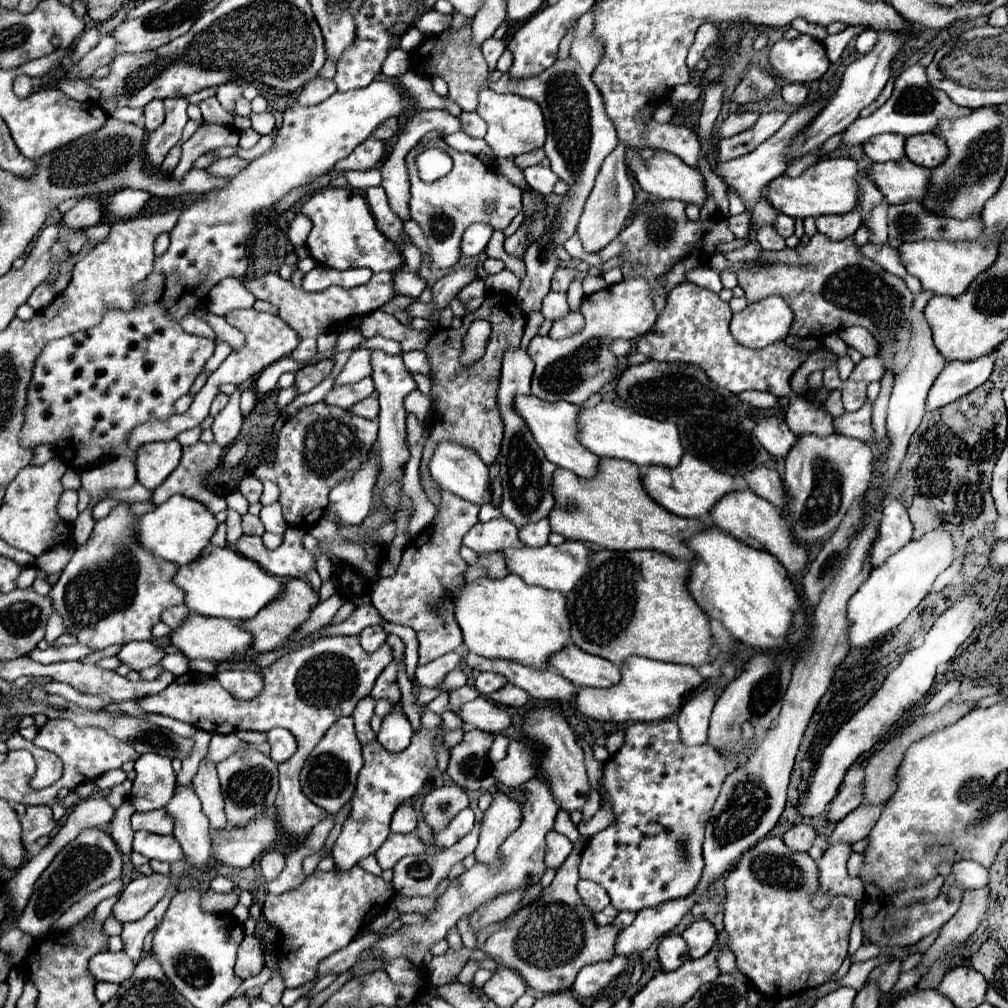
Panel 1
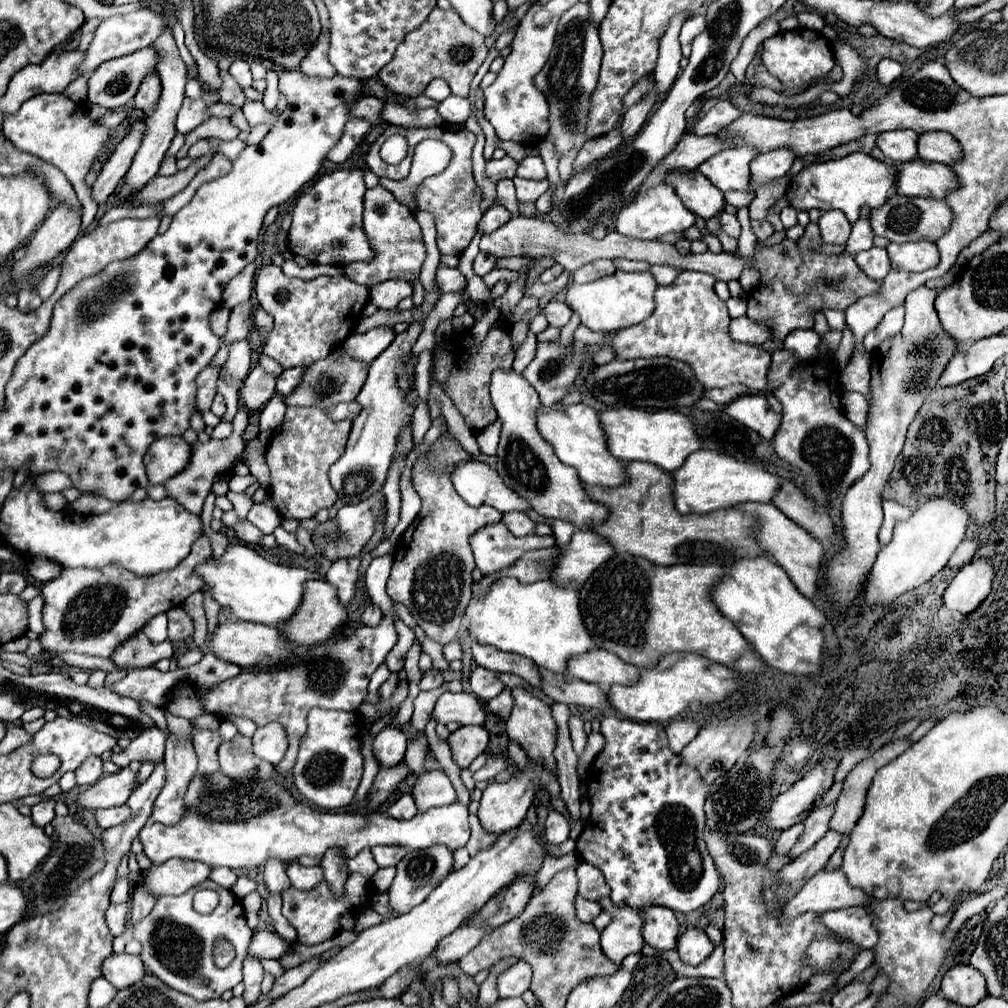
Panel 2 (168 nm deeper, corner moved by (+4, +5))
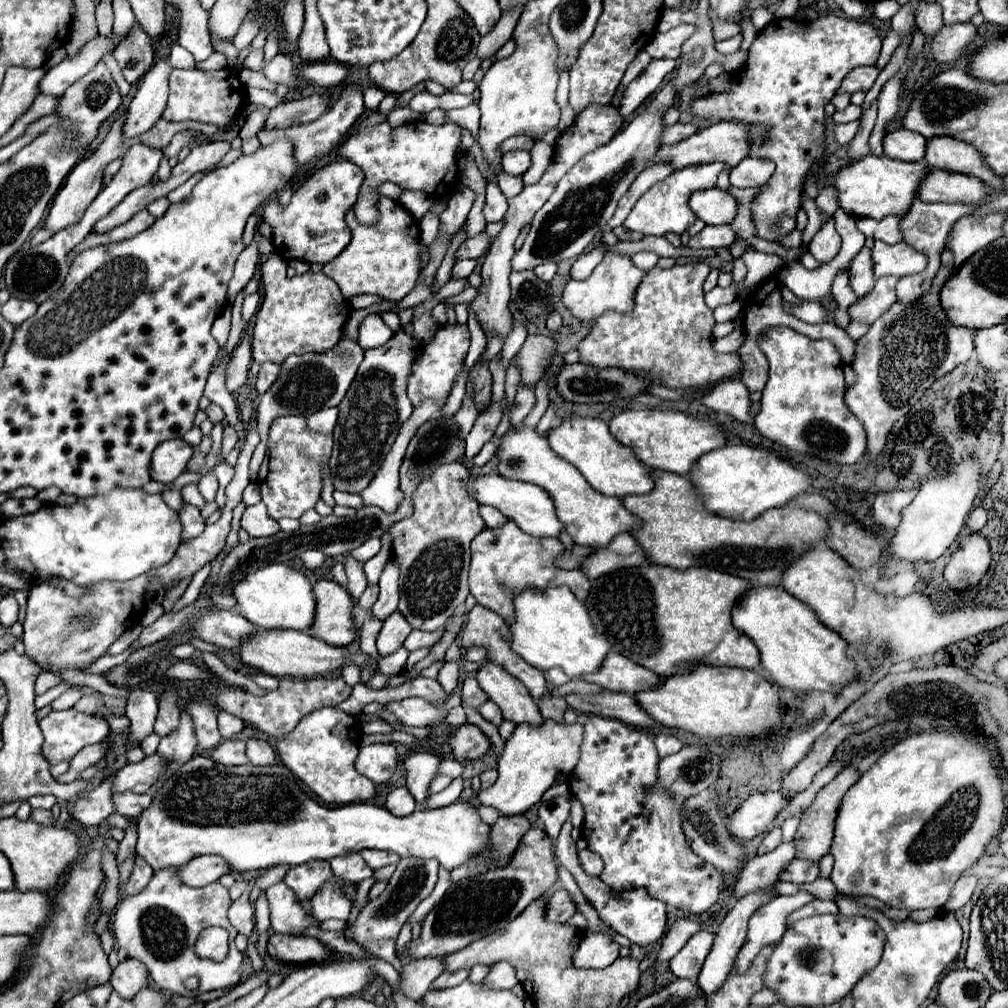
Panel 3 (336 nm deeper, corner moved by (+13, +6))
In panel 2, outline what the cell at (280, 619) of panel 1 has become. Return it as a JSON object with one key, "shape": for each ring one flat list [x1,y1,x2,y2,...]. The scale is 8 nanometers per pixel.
{"shape":[[309,580,305,586,305,596,301,600,301,608,297,608,297,616,289,620,281,630,285,632,285,638,295,646,313,646,317,642,329,640,333,632,339,628,339,624,347,618,345,608,339,604,335,588,325,580]]}

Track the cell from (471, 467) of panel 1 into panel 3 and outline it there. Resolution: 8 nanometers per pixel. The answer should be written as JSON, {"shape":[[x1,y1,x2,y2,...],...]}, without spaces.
{"shape":[[492,473,492,475,470,475,468,491,476,497,478,503,492,505,492,507,500,509,508,519,516,521,518,527,532,537,558,537,564,531,564,523,556,517,552,497,538,485,502,479,500,475]]}

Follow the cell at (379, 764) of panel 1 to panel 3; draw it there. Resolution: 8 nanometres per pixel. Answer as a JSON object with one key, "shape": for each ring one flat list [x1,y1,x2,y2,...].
{"shape":[[336,883,324,885,322,891,310,899,310,915,316,921,324,921,324,919,348,921,350,907,352,907,350,899,344,895,340,885]]}

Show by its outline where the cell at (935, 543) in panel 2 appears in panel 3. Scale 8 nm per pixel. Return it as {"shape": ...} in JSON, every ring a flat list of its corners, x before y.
{"shape":[[964,459,954,467,954,471,948,471,948,475,928,479,920,487,914,501,902,511,902,521,890,539,890,553,906,561,936,561,940,555,944,555,946,549,956,541,972,511,974,499,980,491,980,471,982,467,978,459]]}

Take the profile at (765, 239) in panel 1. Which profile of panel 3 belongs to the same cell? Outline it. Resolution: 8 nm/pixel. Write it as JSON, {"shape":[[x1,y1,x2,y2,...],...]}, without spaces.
{"shape":[[746,205,738,207,738,215,732,223,732,229,734,229,736,237,740,237,740,239,752,239,754,237,754,225,750,219,750,209]]}

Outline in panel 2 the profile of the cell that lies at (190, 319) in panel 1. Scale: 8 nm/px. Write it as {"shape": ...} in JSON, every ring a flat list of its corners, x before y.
{"shape":[[223,306,215,308,215,310,211,312,211,316,209,316,209,326,211,326,213,334,223,336,225,330,227,330,227,320,229,320,229,310,223,308]]}

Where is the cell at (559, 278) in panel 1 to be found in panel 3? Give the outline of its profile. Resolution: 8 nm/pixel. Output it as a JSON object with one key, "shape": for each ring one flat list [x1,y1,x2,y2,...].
{"shape":[[544,263,544,265,538,265,536,269,534,269,534,273,540,277,540,279,544,279,544,281,552,281,552,277,556,275,556,263]]}

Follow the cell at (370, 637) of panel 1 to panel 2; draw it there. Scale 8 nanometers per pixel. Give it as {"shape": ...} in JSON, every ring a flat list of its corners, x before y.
{"shape":[[375,604,367,606,365,612,361,614,361,622,363,622,365,626,377,626,377,624,381,622,381,618,383,618,383,614,381,614,381,610,379,610]]}

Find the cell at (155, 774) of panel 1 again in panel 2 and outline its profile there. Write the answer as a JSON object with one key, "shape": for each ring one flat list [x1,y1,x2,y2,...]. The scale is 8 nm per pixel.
{"shape":[[157,726,141,732,141,736,137,736,137,740,133,740,119,754,111,754,111,762,119,766,127,766,133,760,161,764,163,758,165,758,165,734]]}

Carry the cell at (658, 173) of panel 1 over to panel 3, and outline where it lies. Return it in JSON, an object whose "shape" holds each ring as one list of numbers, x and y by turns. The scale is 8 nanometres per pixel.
{"shape":[[718,187,708,191,696,191,690,197,690,207,706,225,726,225,736,217,736,199]]}

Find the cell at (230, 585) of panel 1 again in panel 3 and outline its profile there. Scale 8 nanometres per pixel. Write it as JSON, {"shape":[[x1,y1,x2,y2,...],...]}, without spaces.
{"shape":[[284,563,268,565,248,575,244,581,234,585,234,597,238,601,240,613,260,629,298,629,308,631,316,615,316,597,312,591,312,581,300,571,290,569]]}

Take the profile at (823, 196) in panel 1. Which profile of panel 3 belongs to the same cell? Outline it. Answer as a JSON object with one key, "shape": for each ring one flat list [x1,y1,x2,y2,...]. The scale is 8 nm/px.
{"shape":[[866,155,856,163,840,169,834,175,834,185,840,193,840,207,856,217,882,219,886,215,906,215,912,207,912,201,918,197,918,187,928,175,924,163,906,163,892,157]]}

